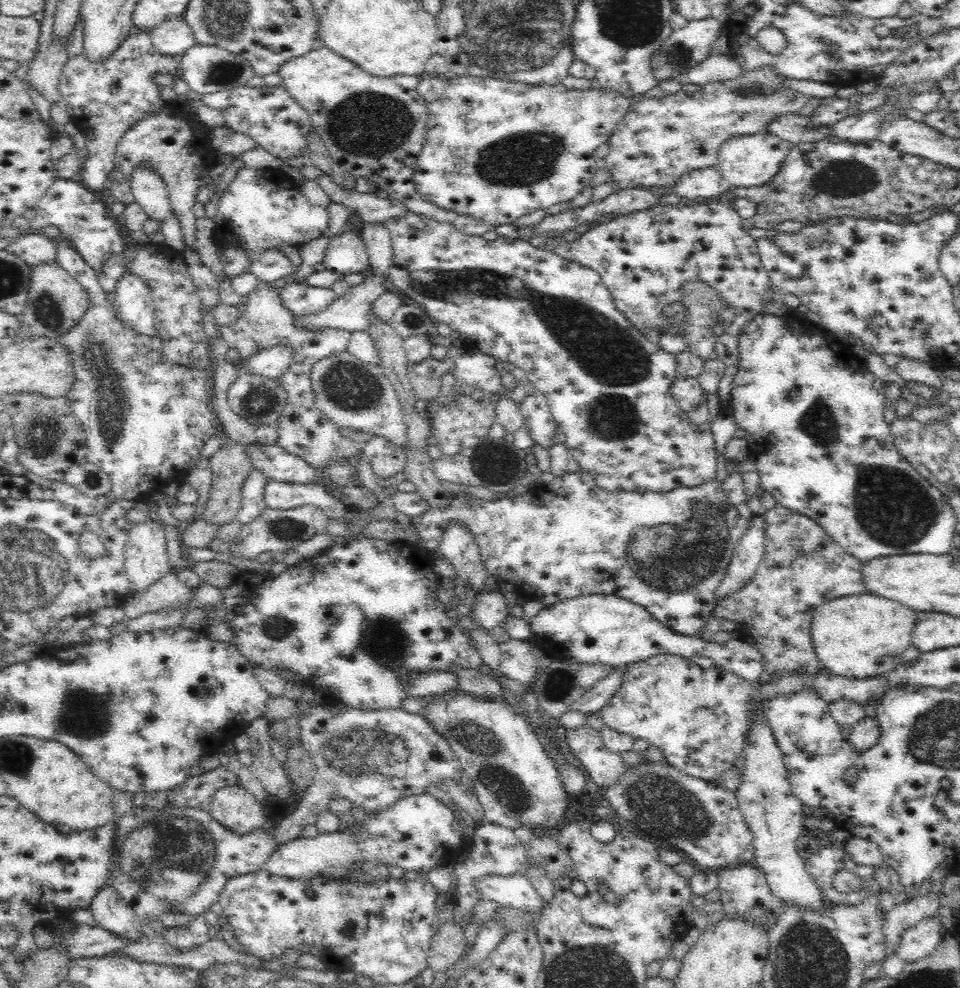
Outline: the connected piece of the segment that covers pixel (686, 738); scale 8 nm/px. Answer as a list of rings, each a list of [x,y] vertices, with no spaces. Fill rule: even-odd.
[[[660,654],[634,665],[627,666],[624,684],[618,688],[616,694],[614,694],[614,698],[610,698],[608,704],[605,704],[604,708],[602,708],[599,713],[601,714],[602,719],[604,719],[605,725],[610,726],[613,730],[616,730],[621,734],[628,734],[635,739],[644,738],[644,740],[648,740],[650,745],[662,749],[662,751],[664,751],[664,759],[666,759],[674,768],[691,777],[717,783],[724,773],[734,768],[734,762],[736,762],[738,758],[743,758],[745,756],[744,748],[746,746],[749,731],[755,726],[756,712],[760,709],[761,704],[766,701],[762,694],[762,689],[760,689],[762,684],[763,681],[748,681],[739,677],[737,674],[734,674],[732,671],[724,670],[717,665],[704,669],[697,666],[691,659],[672,654]]]

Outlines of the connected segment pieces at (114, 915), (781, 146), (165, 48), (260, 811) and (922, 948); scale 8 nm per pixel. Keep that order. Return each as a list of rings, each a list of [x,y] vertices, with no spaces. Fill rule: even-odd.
[[[105,884],[97,891],[88,909],[102,930],[122,940],[128,940],[129,943],[140,941],[141,919],[109,885]]]
[[[769,132],[728,138],[719,148],[716,168],[731,187],[762,186],[776,176],[791,148],[790,143],[778,139]]]
[[[183,18],[160,22],[149,32],[149,37],[161,55],[170,55],[176,59],[195,45],[191,28]]]
[[[238,784],[216,790],[208,809],[214,820],[238,834],[267,826],[263,803]]]
[[[926,917],[904,932],[896,954],[906,963],[928,957],[943,940],[943,926],[939,918]]]

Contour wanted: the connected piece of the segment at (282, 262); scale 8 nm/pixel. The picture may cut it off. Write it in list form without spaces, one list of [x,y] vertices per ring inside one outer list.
[[[278,250],[254,254],[249,271],[258,277],[260,283],[270,283],[292,274],[292,266],[288,258]]]

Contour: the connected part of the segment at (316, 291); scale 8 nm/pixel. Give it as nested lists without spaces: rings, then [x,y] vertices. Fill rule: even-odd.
[[[288,283],[280,289],[280,298],[297,317],[324,312],[338,298],[332,287],[313,287],[302,283]]]

